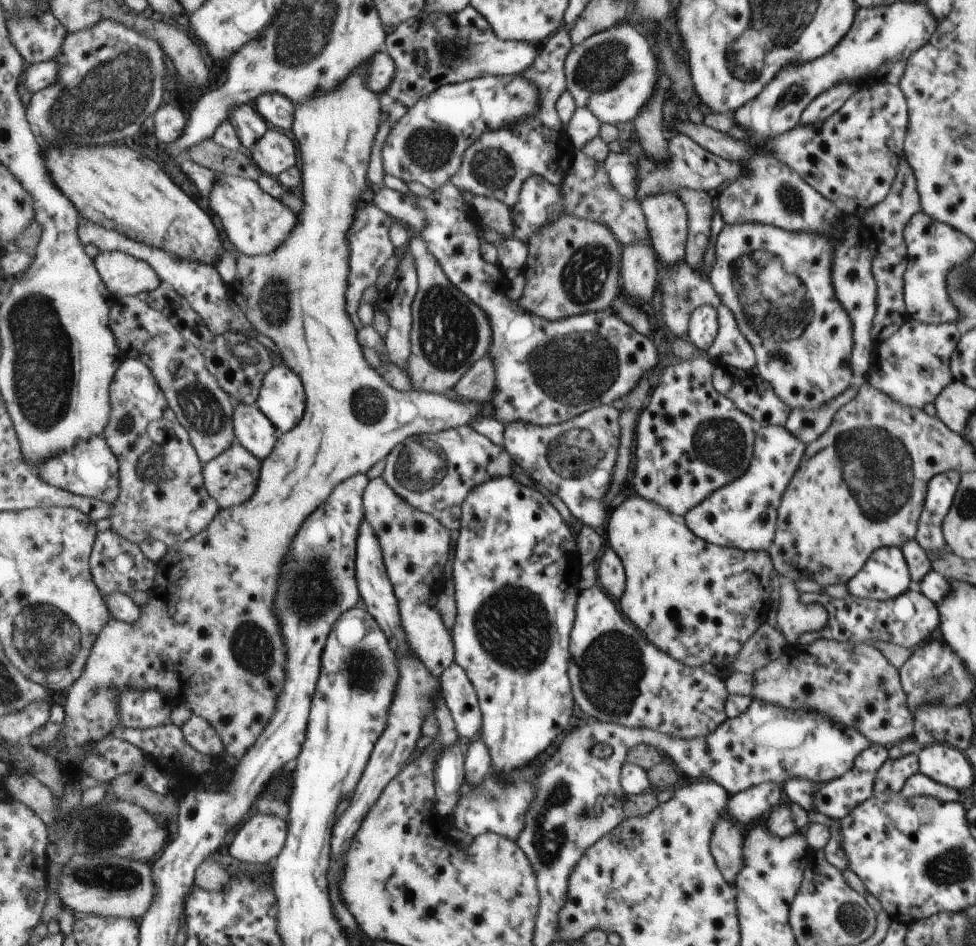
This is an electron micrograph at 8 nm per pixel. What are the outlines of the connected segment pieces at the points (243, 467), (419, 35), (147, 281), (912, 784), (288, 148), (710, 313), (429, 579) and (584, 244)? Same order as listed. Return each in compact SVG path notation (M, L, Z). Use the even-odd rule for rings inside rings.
M237 440L229 450L204 465L203 474L207 490L210 491L213 498L217 499L222 509L231 509L234 506L242 505L257 492L257 485L262 473L262 461Z
M471 4L456 16L423 13L422 16L410 18L395 30L389 31L387 36L385 50L394 58L398 69L393 84L378 94L382 108L380 122L389 122L393 128L407 114L408 109L443 85L486 76L523 75L541 56L541 46L525 41L500 39L490 22Z
M103 251L95 262L114 299L141 292L150 293L162 285L162 279L154 267L132 254Z
M919 772L910 776L899 793L907 798L933 797L943 802L955 802L959 794L955 789L946 787L942 783L935 782L934 779L927 778L927 775Z
M281 129L268 130L250 151L259 168L272 177L297 164L297 146Z
M709 305L698 306L690 314L687 328L685 338L698 349L706 351L717 336L717 311Z
M383 476L370 480L367 485L364 510L382 546L410 647L431 672L440 678L456 662L454 635L438 607L447 584L443 570L451 552L451 532L441 524L437 515L426 513L408 503L384 481Z
M563 215L531 236L528 251L527 266L522 269L528 283L519 304L531 314L558 321L605 310L619 294L622 246L597 220Z

